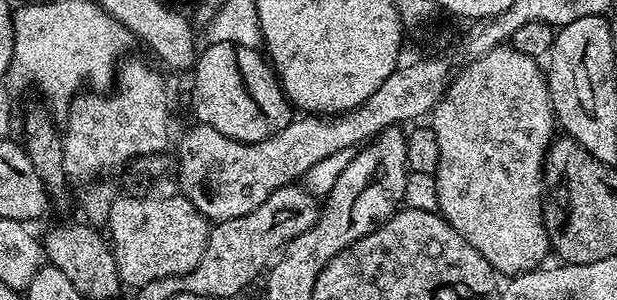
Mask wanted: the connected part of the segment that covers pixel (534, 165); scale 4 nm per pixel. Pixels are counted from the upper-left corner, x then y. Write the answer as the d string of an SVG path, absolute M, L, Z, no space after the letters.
M501 44L472 63L465 65L448 83L448 91L440 97L440 102L433 108L430 115L430 125L434 136L438 140L438 168L434 175L436 180L436 196L438 198L438 213L474 248L485 258L496 271L497 275L515 276L525 274L528 270L535 270L541 265L544 257L549 257L550 247L548 233L544 227L544 157L548 147L552 145L554 137L554 115L552 102L548 98L548 83L541 63L535 58L518 52L510 44Z

